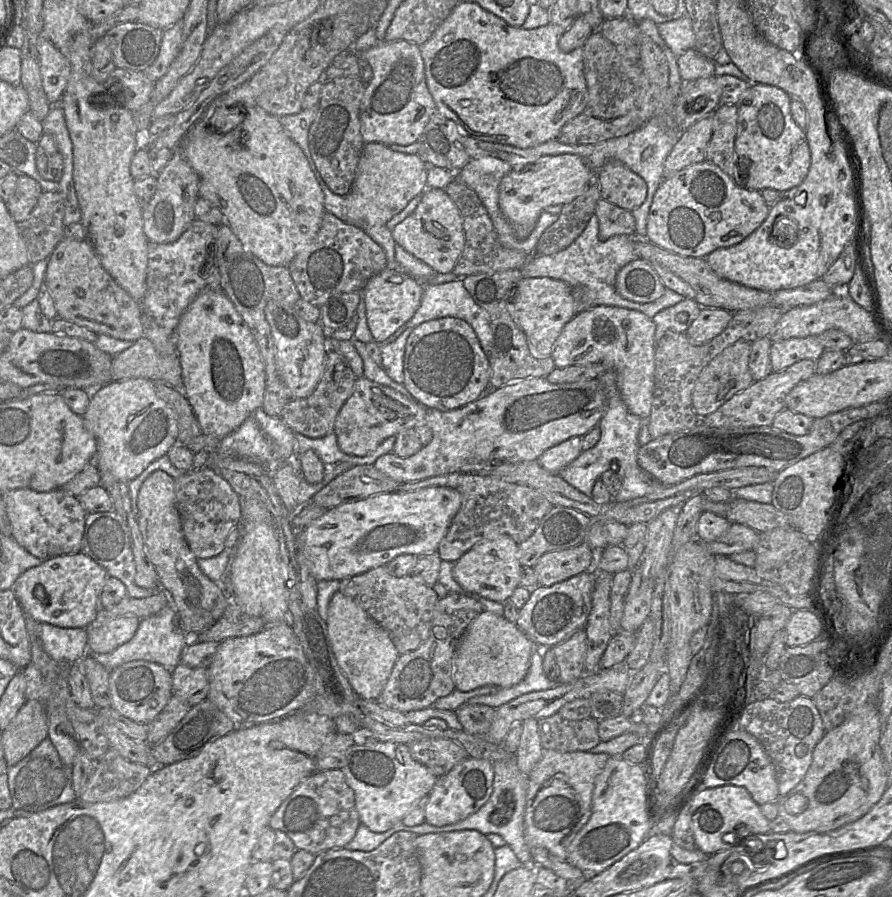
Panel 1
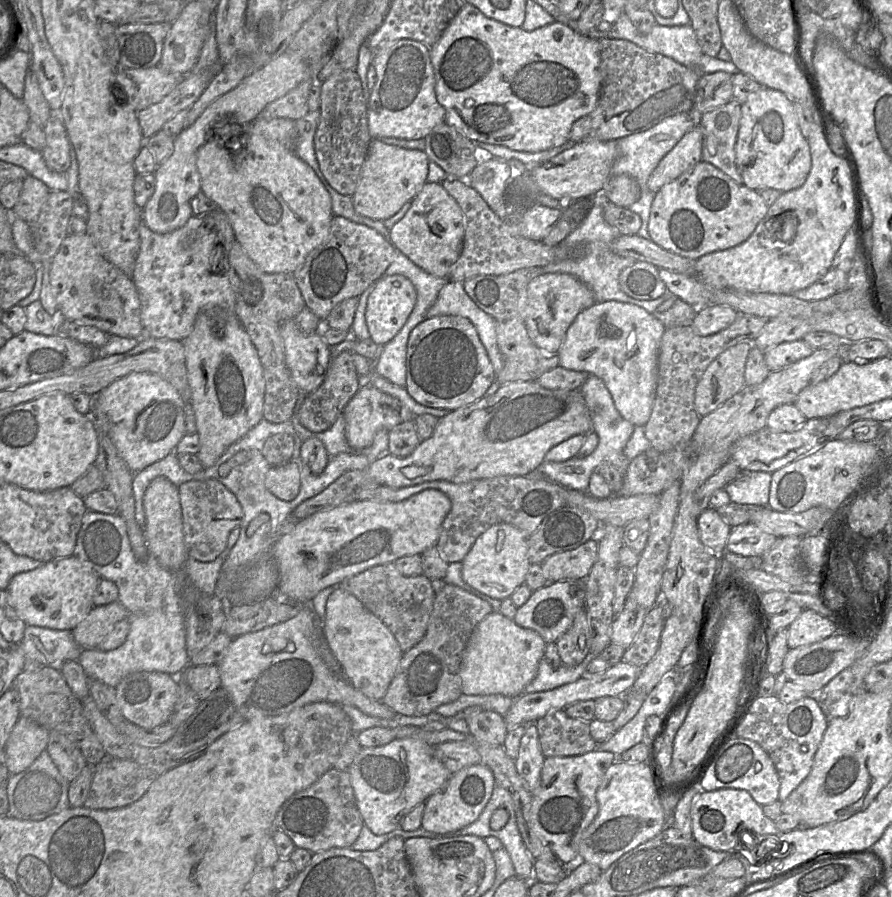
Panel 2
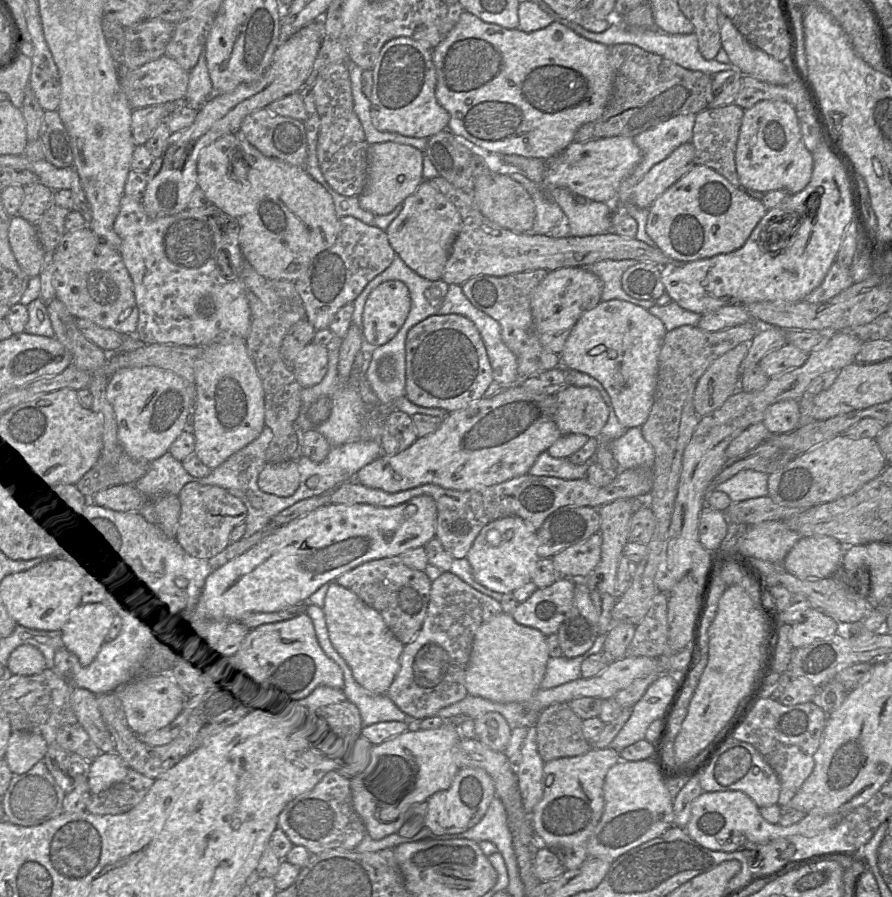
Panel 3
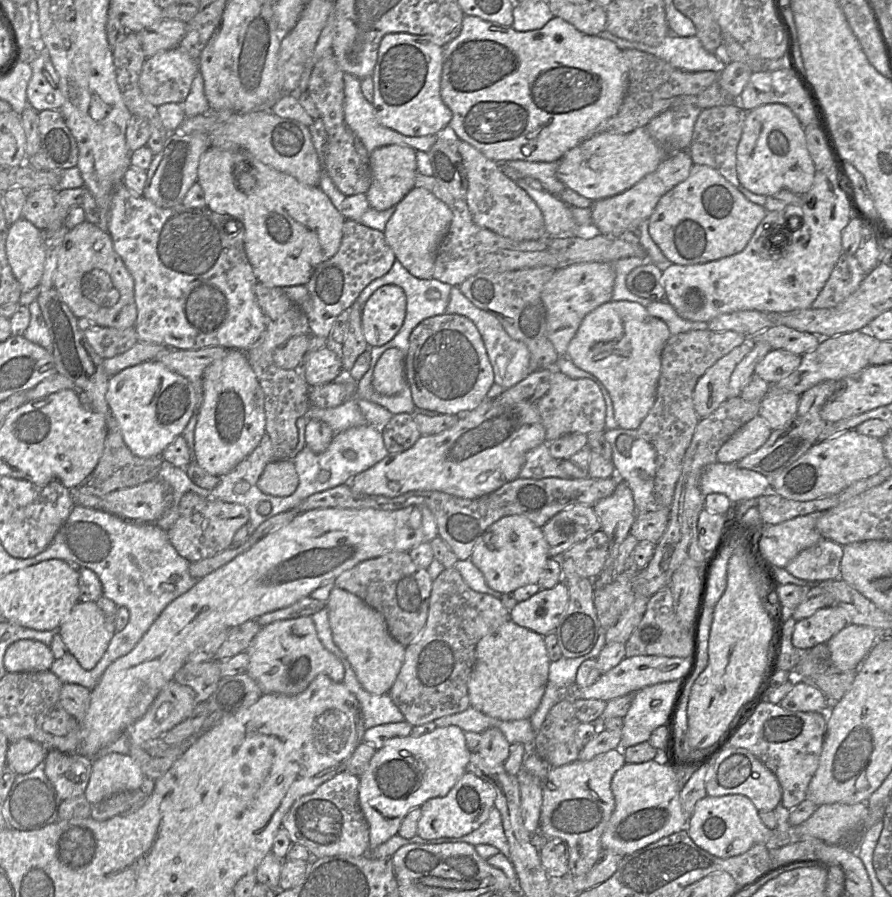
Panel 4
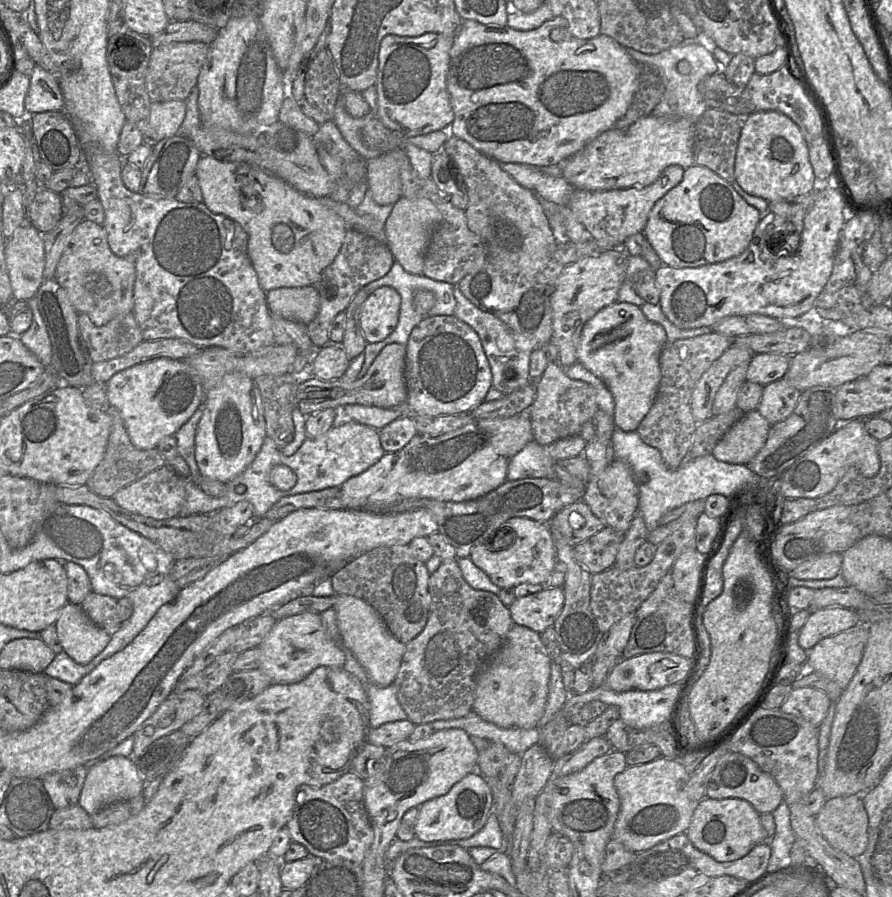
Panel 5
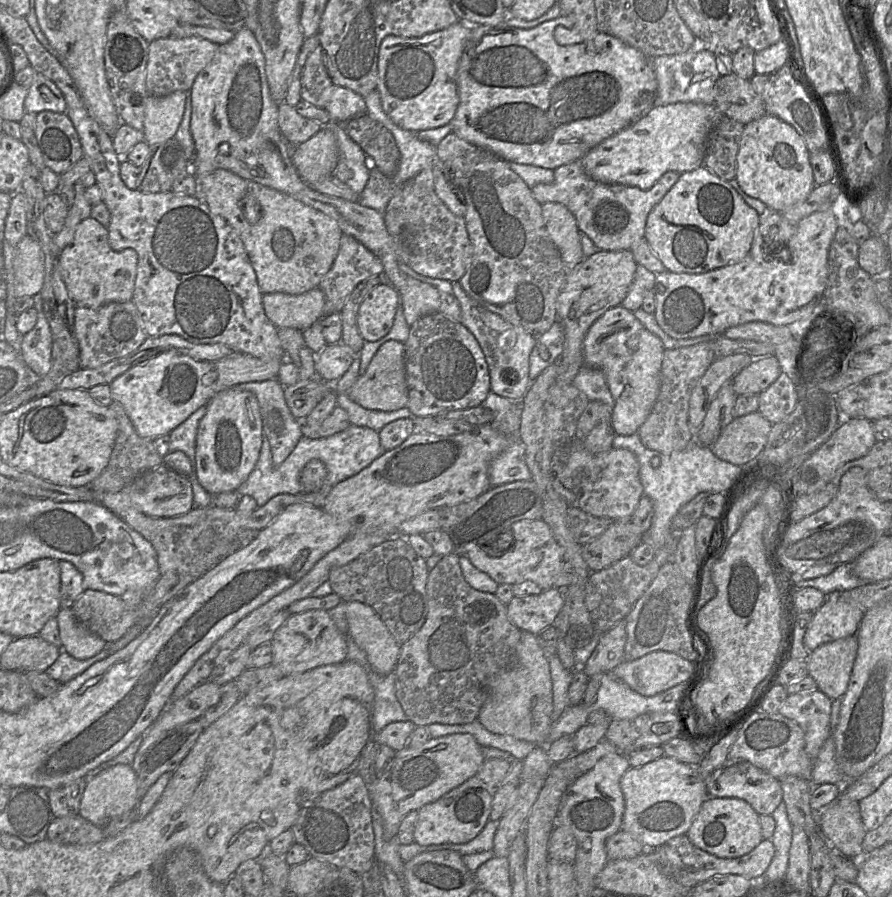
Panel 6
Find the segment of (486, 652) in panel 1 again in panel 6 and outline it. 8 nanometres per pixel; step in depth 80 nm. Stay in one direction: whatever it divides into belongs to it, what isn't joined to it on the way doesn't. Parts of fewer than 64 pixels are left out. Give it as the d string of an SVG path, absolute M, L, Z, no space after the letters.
M521 631L516 648L516 665L492 680L490 694L479 711L478 720L492 733L546 746L553 724L552 712L553 693L548 656L540 647L536 635Z

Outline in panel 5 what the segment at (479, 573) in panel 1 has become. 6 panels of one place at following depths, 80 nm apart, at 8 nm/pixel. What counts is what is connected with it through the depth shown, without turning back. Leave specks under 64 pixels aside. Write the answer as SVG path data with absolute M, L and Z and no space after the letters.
M514 517L507 520L502 526L514 532L514 543L499 551L493 550L490 543L476 545L469 556L471 561L487 574L493 584L501 589L514 589L524 583L544 586L558 563L555 542L547 523L527 517Z

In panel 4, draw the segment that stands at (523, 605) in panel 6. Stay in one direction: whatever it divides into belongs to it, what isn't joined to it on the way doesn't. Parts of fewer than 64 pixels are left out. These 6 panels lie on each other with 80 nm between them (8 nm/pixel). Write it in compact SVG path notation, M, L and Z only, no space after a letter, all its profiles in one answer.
M560 581L551 589L540 589L529 599L517 602L509 617L517 625L544 637L554 632L568 602L568 588Z

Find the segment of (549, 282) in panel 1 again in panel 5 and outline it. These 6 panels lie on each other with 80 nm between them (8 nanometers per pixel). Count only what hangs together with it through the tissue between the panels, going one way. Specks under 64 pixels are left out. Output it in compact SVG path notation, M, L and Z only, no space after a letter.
M612 249L604 251L598 256L586 257L575 263L564 266L556 281L555 290L550 298L553 313L552 341L558 347L559 364L563 368L569 367L578 361L577 349L585 323L602 308L617 301L619 289L626 277L627 263L628 255L623 249Z

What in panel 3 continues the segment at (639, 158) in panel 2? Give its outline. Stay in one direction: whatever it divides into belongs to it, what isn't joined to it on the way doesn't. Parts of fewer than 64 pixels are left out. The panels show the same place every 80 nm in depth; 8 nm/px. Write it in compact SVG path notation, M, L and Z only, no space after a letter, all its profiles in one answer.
M694 113L678 115L633 137L634 143L641 151L641 159L633 171L621 183L615 201L617 206L614 207L622 208L636 220L637 232L635 238L649 246L656 247L655 243L646 233L649 209L639 208L631 203L632 189L653 166L667 158L680 145L691 142L695 120L696 114Z

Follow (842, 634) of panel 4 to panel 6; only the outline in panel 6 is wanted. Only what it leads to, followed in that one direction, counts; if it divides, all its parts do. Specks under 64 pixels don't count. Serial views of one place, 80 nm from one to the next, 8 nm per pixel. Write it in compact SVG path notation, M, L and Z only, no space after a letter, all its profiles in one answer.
M856 635L827 642L811 651L807 658L808 675L816 682L817 688L831 700L842 698L847 690L858 650Z

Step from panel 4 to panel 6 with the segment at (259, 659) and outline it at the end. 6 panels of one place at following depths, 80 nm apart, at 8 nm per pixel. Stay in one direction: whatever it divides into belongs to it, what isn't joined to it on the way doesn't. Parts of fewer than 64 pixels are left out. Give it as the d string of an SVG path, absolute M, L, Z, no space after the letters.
M312 609L290 615L275 631L270 643L273 653L271 664L278 667L284 675L304 673L319 666L343 662L346 660L348 652L346 635L338 629L328 611L322 609Z

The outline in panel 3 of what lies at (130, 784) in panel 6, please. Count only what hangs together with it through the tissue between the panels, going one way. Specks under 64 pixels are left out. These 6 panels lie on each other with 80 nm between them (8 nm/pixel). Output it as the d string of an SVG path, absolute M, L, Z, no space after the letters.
M101 753L90 765L88 787L91 794L98 794L124 780L129 767L116 753Z

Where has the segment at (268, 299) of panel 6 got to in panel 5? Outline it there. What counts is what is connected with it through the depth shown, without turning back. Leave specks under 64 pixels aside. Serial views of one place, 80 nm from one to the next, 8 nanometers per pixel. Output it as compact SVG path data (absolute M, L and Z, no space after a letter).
M314 286L283 287L266 293L273 316L308 325L317 315L320 297Z

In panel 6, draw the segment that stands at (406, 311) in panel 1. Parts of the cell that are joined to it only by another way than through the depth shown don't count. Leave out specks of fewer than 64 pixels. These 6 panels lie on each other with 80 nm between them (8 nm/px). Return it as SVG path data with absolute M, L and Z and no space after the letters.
M389 283L375 286L360 305L357 324L365 341L375 342L391 330L397 308L399 293Z

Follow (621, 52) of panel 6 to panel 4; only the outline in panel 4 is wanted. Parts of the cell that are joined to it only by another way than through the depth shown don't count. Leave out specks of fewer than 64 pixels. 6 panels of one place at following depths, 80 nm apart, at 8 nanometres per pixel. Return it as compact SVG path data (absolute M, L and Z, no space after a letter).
M464 15L460 33L442 46L442 55L440 95L452 112L452 119L448 126L455 132L458 140L469 143L485 157L497 163L510 160L558 162L570 149L589 137L600 123L617 113L628 86L628 65L622 50L614 42L599 36L581 33L565 20L557 17L552 18L540 29L517 31L511 26L501 26L476 16Z

